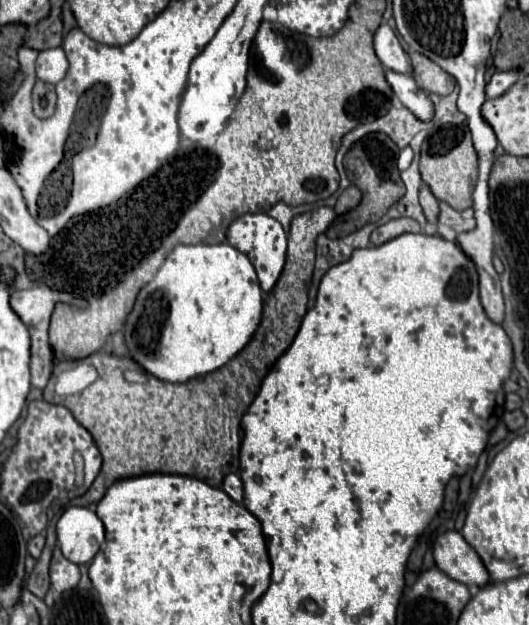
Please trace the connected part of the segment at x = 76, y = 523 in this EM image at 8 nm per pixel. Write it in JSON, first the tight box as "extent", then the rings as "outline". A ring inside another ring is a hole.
{"extent":[57,506,105,564],"outline":[[[71,506],[57,522],[57,544],[73,564],[91,562],[105,540],[103,522],[83,506]]]}

